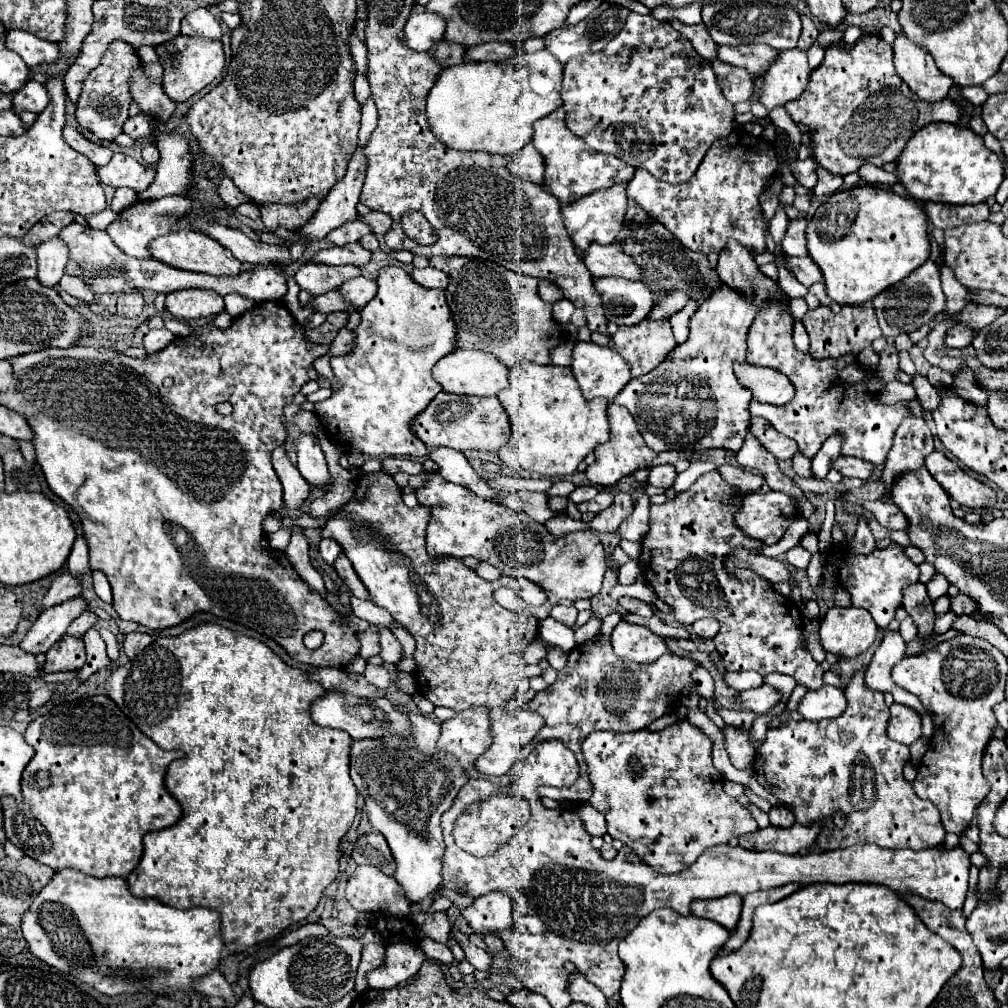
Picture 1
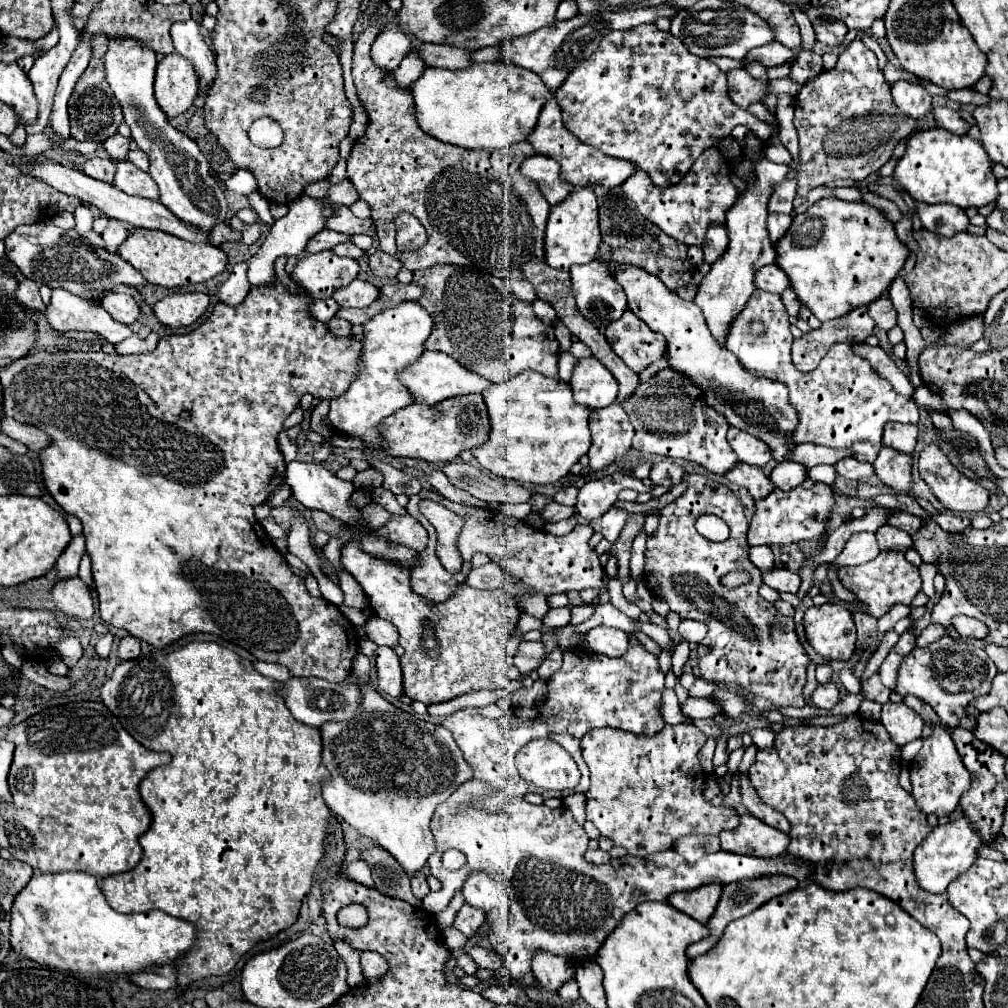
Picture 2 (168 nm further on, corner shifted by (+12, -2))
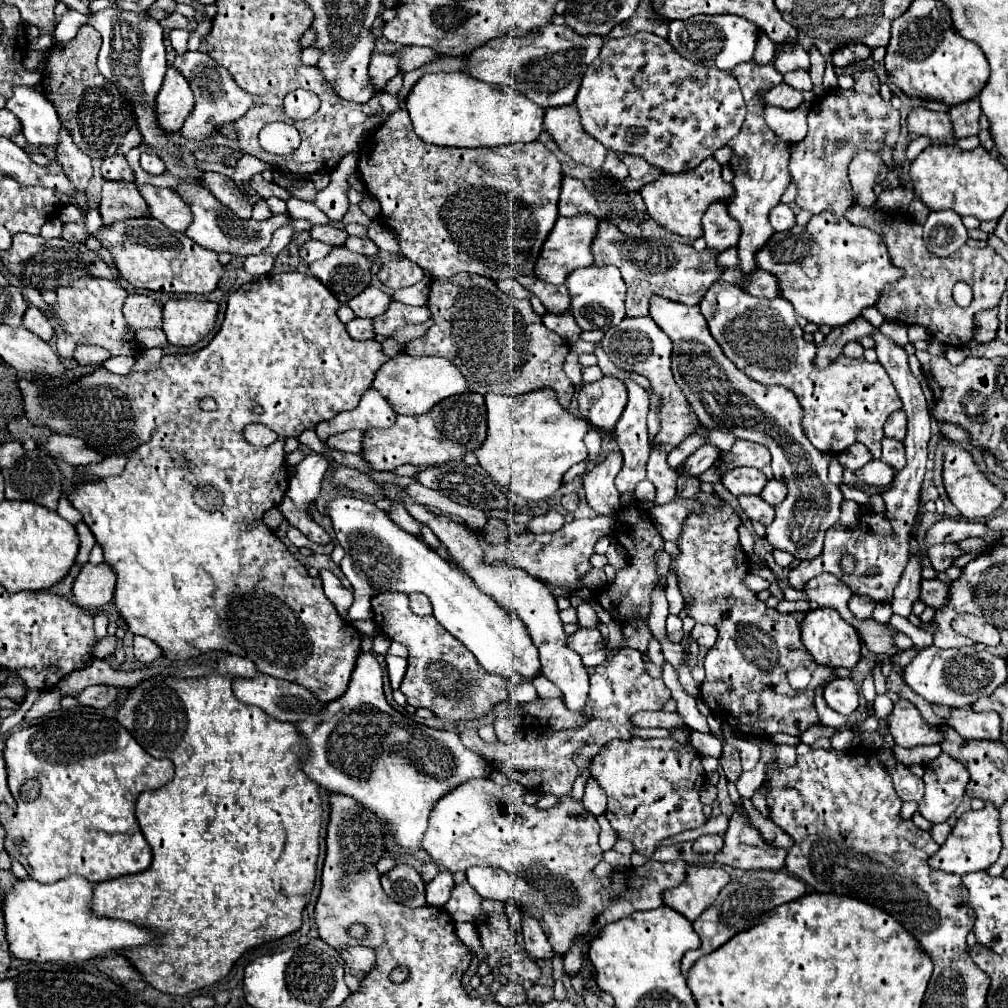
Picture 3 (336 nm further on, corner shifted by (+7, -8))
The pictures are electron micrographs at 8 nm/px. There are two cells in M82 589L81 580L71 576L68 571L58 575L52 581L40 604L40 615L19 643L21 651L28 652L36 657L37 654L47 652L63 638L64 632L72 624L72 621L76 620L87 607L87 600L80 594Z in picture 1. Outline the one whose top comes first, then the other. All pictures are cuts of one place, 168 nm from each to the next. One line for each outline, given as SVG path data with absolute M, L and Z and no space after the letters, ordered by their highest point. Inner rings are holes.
M68 571L58 575L45 592L39 611L43 613L49 608L63 604L66 600L81 596L83 587L79 578L71 576Z
M77 596L40 613L19 643L21 651L28 652L34 657L47 652L63 638L66 629L84 612L86 607L87 600Z

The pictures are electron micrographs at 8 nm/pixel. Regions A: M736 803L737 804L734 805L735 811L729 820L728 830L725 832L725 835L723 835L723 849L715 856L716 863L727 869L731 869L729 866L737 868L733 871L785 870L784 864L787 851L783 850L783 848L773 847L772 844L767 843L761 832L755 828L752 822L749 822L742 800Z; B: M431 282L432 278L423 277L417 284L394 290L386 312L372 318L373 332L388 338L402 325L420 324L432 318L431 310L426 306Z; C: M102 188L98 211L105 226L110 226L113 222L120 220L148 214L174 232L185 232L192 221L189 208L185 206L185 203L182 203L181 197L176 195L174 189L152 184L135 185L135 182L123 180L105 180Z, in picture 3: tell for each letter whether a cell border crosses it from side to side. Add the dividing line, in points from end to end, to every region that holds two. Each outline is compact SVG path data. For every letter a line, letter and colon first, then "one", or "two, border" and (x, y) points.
A: one
B: two, border (392, 299), (411, 305), (425, 305)
C: two, border (137, 185), (137, 191), (146, 203), (148, 213)

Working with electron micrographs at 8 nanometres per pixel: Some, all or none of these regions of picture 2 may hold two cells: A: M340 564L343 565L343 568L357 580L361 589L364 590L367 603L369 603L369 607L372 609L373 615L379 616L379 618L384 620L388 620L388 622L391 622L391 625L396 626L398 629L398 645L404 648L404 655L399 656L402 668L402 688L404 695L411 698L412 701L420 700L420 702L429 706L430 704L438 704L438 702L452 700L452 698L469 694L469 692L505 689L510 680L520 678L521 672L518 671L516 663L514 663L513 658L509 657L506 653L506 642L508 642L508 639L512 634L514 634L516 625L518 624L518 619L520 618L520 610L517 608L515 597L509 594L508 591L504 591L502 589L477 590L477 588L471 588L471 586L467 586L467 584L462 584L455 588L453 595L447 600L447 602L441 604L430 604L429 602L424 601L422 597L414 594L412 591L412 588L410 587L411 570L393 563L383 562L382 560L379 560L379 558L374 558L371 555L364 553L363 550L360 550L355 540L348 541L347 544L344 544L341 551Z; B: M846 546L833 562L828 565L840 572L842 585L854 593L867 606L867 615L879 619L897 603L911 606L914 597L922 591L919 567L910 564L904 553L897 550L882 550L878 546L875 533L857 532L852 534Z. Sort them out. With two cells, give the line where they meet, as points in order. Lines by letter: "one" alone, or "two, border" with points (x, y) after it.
A: one
B: two, border (881, 551), (868, 561), (846, 565), (839, 571)

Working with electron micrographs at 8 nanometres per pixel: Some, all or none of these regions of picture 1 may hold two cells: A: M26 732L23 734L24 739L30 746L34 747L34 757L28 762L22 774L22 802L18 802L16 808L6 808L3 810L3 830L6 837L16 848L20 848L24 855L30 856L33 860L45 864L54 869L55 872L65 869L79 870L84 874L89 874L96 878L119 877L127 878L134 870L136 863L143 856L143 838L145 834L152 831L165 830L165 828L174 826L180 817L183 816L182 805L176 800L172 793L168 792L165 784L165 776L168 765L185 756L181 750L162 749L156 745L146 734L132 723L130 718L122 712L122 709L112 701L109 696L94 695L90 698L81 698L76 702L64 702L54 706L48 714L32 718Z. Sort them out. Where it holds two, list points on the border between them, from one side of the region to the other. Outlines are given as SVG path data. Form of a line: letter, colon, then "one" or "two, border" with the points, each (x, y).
A: one

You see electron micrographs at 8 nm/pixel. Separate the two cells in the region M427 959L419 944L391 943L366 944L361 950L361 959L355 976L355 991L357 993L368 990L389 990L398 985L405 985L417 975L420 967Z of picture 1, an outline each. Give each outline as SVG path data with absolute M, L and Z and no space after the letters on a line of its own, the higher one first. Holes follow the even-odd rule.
M386 944L384 965L368 972L369 988L389 990L409 983L426 959L426 954L419 944Z
M366 944L361 950L361 959L355 976L355 991L357 993L368 990L367 975L371 970L384 965L385 945Z

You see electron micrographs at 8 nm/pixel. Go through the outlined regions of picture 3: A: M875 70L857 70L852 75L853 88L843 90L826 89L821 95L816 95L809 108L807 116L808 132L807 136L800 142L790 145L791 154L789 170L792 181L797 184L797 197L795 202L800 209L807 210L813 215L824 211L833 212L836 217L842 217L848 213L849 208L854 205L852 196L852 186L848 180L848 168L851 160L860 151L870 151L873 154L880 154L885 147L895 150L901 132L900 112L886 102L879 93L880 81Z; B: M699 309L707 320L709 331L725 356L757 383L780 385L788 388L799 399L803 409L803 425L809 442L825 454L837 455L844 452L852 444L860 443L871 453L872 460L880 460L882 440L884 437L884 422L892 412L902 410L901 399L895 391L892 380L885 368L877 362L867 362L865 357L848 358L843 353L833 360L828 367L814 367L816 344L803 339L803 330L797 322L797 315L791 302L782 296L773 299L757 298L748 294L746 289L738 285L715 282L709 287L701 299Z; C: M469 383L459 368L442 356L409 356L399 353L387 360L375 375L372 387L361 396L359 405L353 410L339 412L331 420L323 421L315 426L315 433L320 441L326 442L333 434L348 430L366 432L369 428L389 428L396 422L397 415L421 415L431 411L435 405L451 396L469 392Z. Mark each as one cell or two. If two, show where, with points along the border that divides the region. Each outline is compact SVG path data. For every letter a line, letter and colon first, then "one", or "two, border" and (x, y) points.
A: one
B: one
C: two, border (372, 387), (391, 404), (398, 414)

